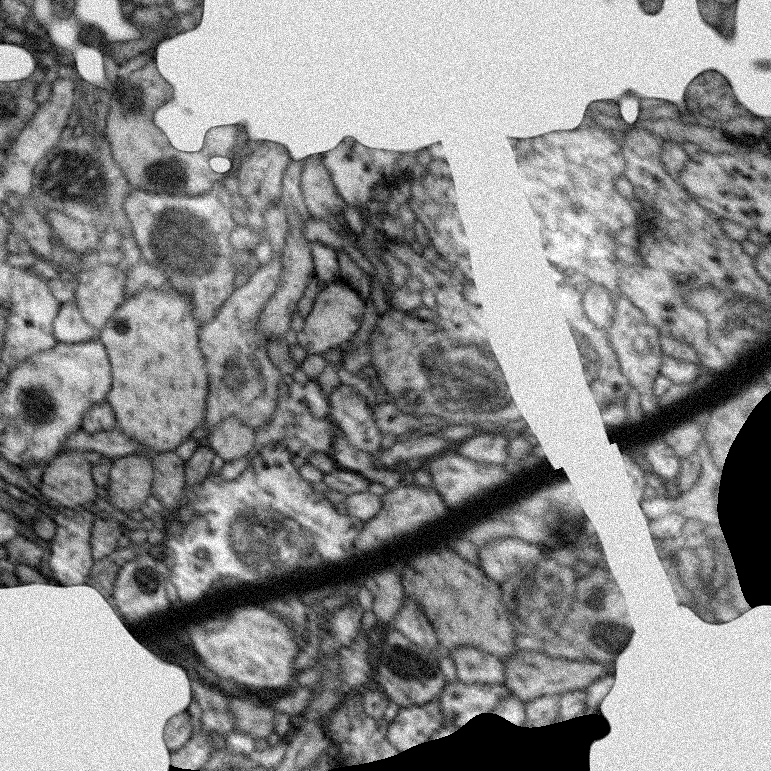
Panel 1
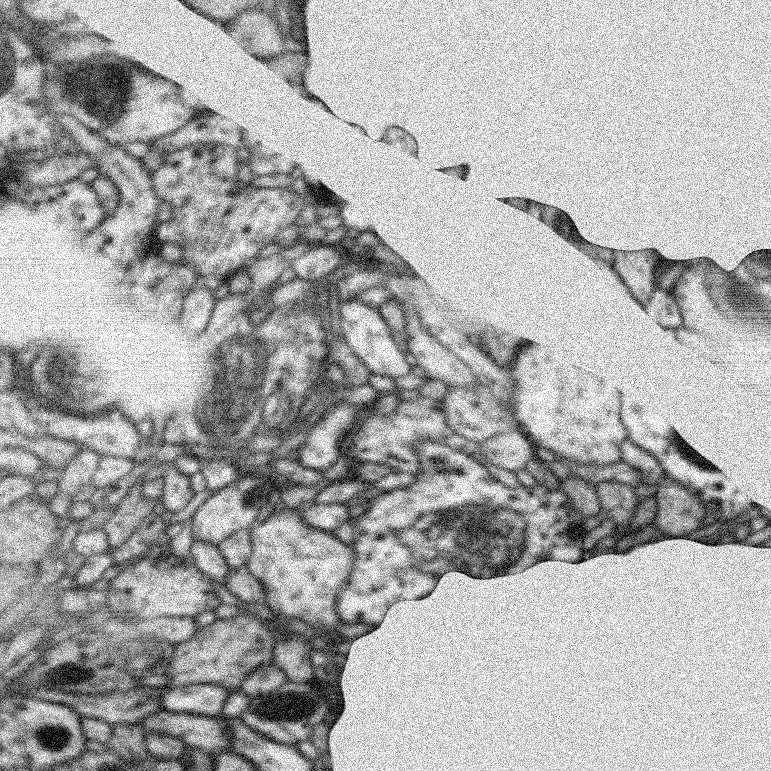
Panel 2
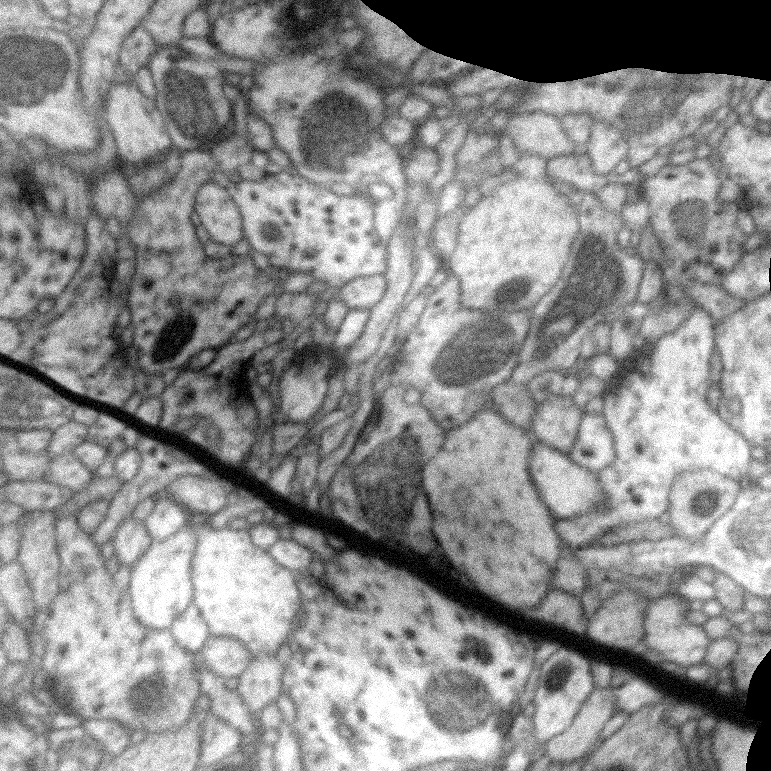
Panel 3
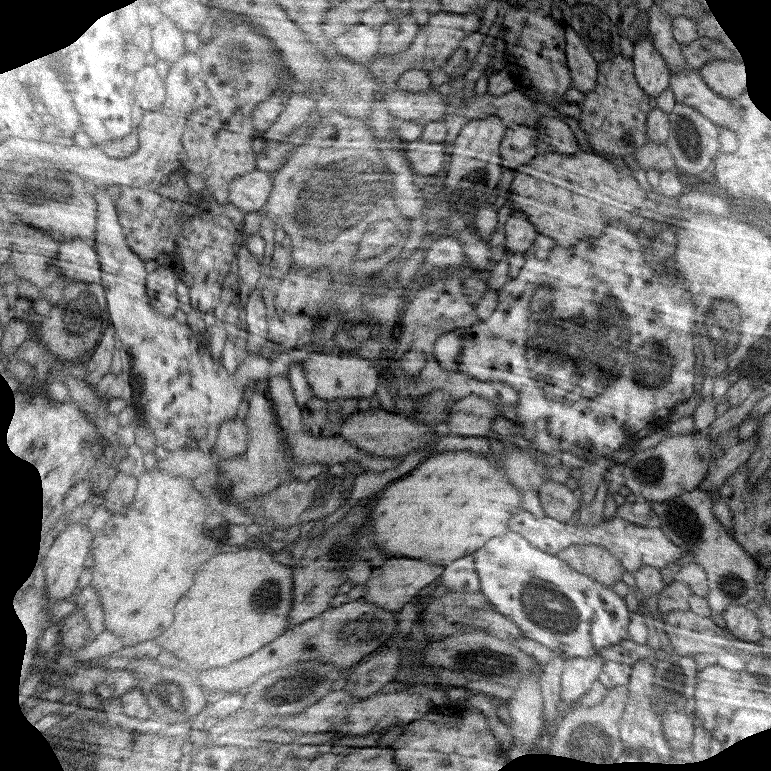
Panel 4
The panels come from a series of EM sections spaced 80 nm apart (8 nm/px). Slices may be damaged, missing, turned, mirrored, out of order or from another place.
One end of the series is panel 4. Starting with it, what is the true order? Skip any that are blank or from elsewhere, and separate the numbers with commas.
4, 2, 1, 3

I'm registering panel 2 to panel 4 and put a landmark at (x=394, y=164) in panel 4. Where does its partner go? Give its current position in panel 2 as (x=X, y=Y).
(x=214, y=447)

